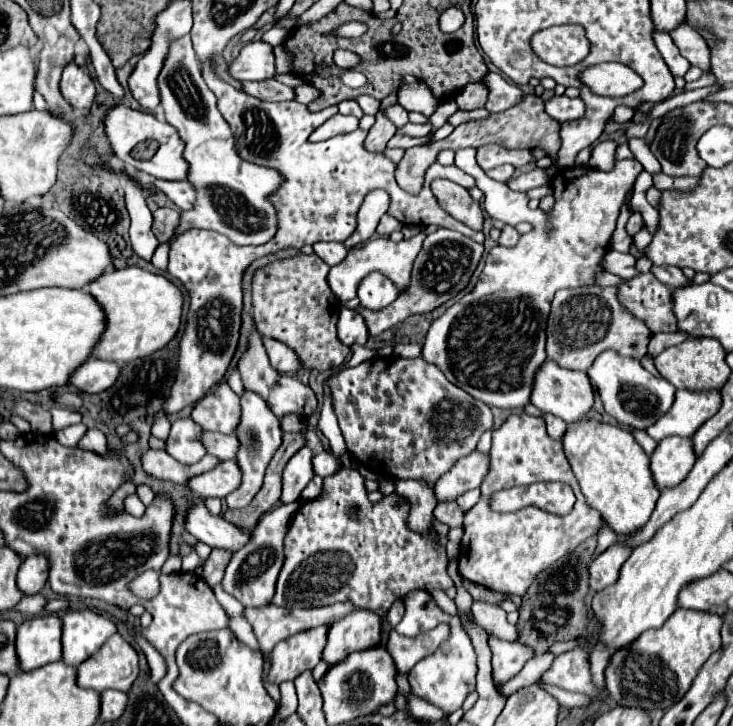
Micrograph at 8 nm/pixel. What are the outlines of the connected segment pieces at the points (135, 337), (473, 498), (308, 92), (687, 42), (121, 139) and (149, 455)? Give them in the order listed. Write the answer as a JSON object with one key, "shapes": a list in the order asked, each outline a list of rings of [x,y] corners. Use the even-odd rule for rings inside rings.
{"shapes":[[[[131,266],[101,274],[87,288],[105,312],[105,334],[101,334],[101,342],[91,352],[91,358],[111,360],[119,364],[133,362],[137,358],[153,354],[155,350],[161,350],[179,330],[183,296],[179,288],[161,274],[151,274],[147,270]]],[[[475,488],[475,490],[467,490],[465,494],[461,494],[461,496],[457,498],[457,504],[459,504],[459,508],[461,508],[463,512],[467,512],[469,508],[473,508],[473,506],[479,502],[479,498],[481,498],[479,488]]],[[[307,84],[295,86],[293,90],[295,90],[295,102],[299,102],[299,104],[309,104],[309,102],[313,102],[313,100],[317,98],[317,92],[319,92],[319,90],[315,90],[313,86],[307,86]]],[[[683,22],[679,28],[675,28],[671,32],[671,38],[673,38],[675,46],[679,48],[681,56],[685,56],[693,66],[699,66],[703,72],[707,72],[711,68],[709,46],[691,26],[687,26]]],[[[117,104],[117,106],[109,108],[107,114],[105,114],[105,134],[107,134],[109,142],[111,142],[113,154],[121,162],[129,164],[131,168],[147,172],[147,174],[151,174],[155,178],[163,178],[163,180],[183,180],[187,176],[187,162],[183,160],[183,142],[179,140],[177,132],[167,122],[161,122],[151,112],[133,110],[133,108],[125,106],[125,104]],[[143,140],[159,142],[159,148],[157,148],[155,156],[151,160],[147,160],[147,162],[137,160],[137,158],[131,156],[131,150]]],[[[147,450],[143,454],[143,468],[147,474],[153,474],[155,478],[165,478],[165,480],[185,484],[189,478],[199,476],[207,470],[213,470],[219,460],[221,458],[205,456],[201,462],[185,466],[185,464],[179,464],[175,458],[171,458],[165,450],[163,452],[161,450]]]]}

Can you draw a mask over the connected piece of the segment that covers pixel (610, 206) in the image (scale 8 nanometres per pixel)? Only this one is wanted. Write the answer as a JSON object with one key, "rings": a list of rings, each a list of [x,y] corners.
{"rings":[[[463,148],[455,152],[455,166],[463,172],[471,174],[477,182],[477,188],[485,194],[483,208],[491,218],[497,218],[505,224],[519,224],[529,222],[533,232],[523,234],[513,248],[501,248],[496,245],[485,262],[479,282],[471,292],[459,298],[453,306],[445,310],[443,316],[431,322],[431,328],[425,336],[423,344],[423,358],[439,370],[461,390],[471,394],[473,398],[485,402],[487,406],[497,408],[523,408],[527,406],[535,382],[535,374],[539,366],[545,362],[545,326],[547,326],[547,312],[551,312],[551,298],[561,288],[577,288],[577,286],[591,286],[595,284],[595,276],[605,272],[599,262],[603,262],[603,254],[607,254],[611,236],[615,232],[615,224],[625,204],[629,192],[633,190],[635,178],[641,174],[641,164],[635,158],[617,160],[613,170],[603,172],[597,168],[565,168],[555,174],[551,180],[555,204],[551,212],[543,212],[541,208],[531,210],[527,206],[527,196],[523,192],[513,192],[507,184],[491,180],[475,162],[475,148]]]}

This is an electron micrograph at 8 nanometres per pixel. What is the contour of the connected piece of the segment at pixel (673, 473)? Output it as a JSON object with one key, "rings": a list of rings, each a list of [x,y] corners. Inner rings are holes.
{"rings":[[[665,438],[657,444],[655,452],[651,454],[651,470],[653,470],[653,478],[657,482],[659,488],[671,488],[677,486],[693,468],[697,456],[695,450],[691,450],[691,438]]]}

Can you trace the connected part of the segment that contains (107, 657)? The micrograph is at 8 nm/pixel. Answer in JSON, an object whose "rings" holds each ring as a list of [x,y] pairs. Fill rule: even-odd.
{"rings":[[[113,634],[101,650],[77,668],[77,686],[103,692],[107,688],[127,692],[139,674],[139,658],[131,644]]]}

